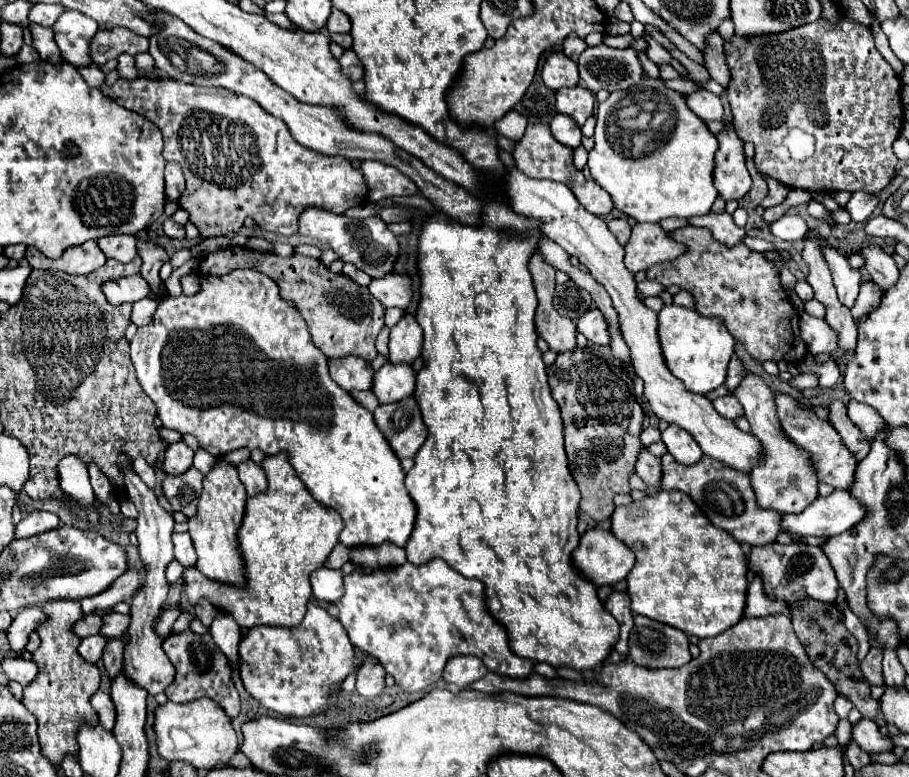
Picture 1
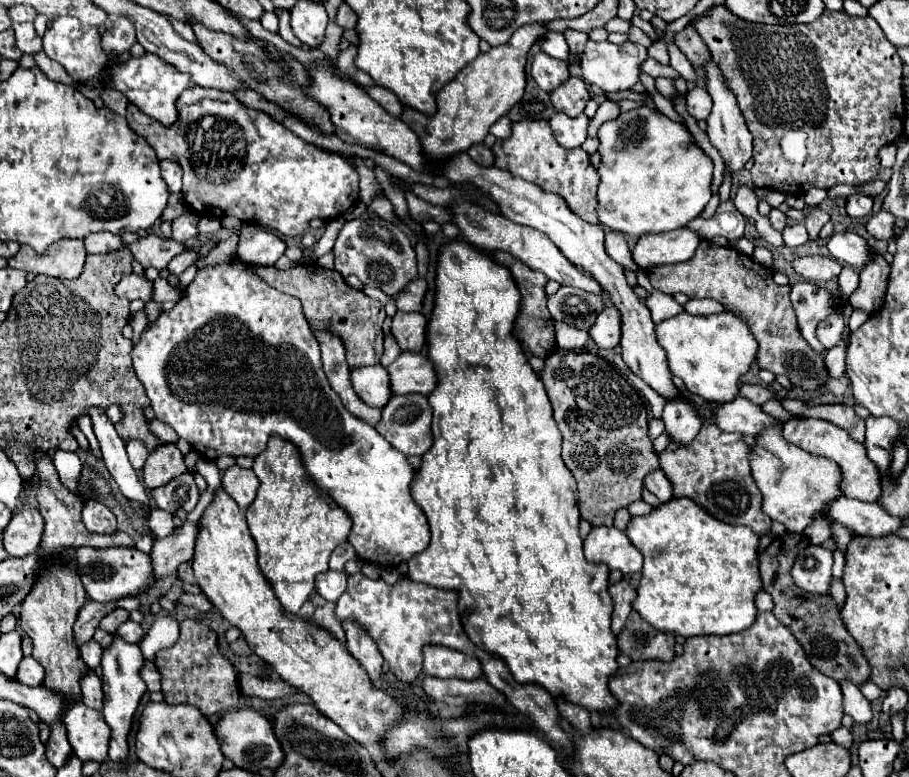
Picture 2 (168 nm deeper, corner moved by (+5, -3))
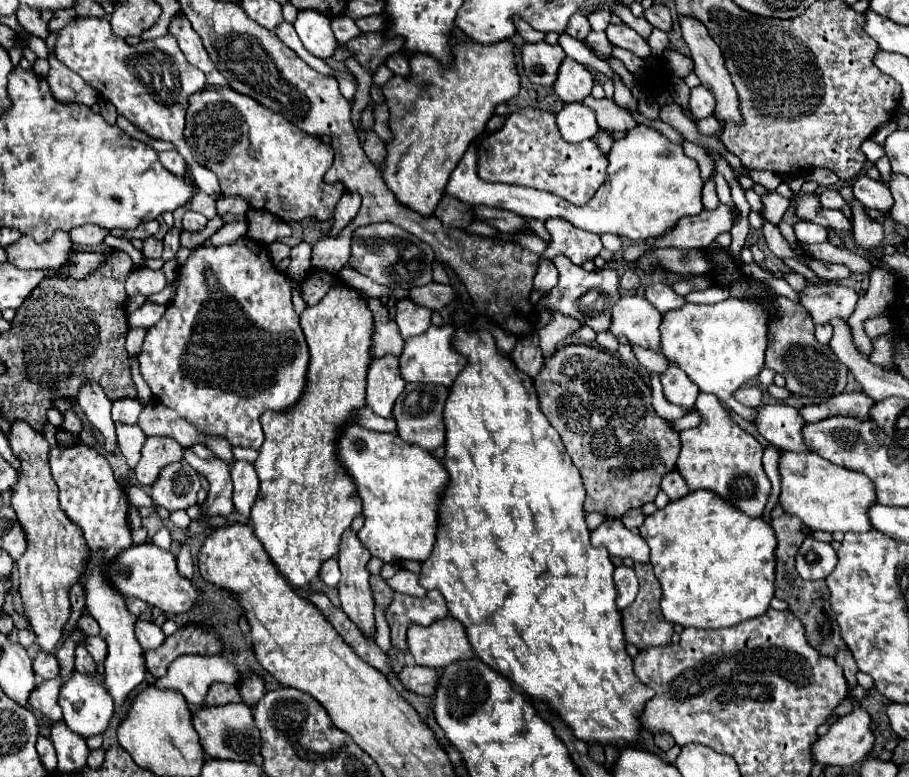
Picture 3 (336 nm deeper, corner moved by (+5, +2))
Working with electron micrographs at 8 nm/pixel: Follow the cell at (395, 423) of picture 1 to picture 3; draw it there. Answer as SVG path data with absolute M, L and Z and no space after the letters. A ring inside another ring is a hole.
M407 383L405 391L399 395L395 403L395 421L397 435L401 435L407 443L417 443L429 451L441 447L445 443L445 425L443 425L443 407L449 397L449 387L433 385L433 383Z

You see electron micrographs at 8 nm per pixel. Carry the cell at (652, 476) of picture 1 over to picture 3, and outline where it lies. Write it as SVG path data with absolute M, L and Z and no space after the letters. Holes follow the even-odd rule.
M671 471L663 477L661 481L661 489L669 495L671 501L677 501L681 497L685 497L689 493L689 487L685 483L685 479L679 475L679 471Z

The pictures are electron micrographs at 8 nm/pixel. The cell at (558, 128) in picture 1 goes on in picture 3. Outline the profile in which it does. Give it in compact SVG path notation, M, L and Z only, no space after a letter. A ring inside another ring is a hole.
M567 103L557 113L557 125L563 139L569 143L591 139L599 129L595 121L595 111L581 103Z

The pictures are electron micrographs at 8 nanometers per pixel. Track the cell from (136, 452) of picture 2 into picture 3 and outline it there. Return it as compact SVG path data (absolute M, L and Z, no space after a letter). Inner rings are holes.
M115 423L117 427L117 445L121 453L127 459L127 465L135 469L139 457L141 457L141 445L145 443L145 433L141 431L139 425L125 425L125 423Z

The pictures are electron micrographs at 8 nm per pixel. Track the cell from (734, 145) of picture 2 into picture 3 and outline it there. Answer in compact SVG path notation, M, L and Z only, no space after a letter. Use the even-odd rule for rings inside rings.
M679 15L679 23L681 23L681 31L683 31L683 39L685 43L689 45L691 49L691 57L695 61L695 75L701 79L701 85L705 89L709 89L715 99L717 99L717 107L715 107L715 115L727 123L727 121L733 121L733 123L741 123L741 113L739 113L739 105L737 105L737 91L731 83L731 77L729 77L729 71L725 69L725 59L723 59L723 53L721 49L717 47L717 43L711 39L707 27L697 21L695 17L685 17L685 15Z

